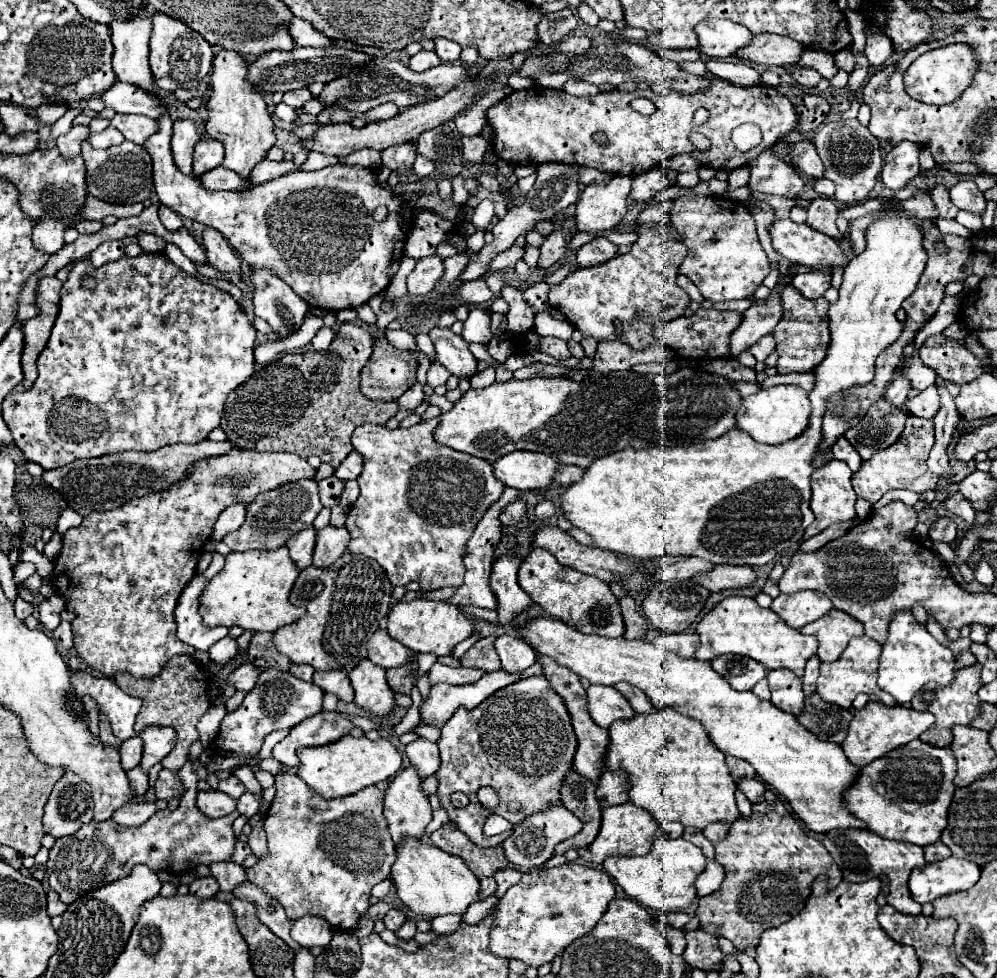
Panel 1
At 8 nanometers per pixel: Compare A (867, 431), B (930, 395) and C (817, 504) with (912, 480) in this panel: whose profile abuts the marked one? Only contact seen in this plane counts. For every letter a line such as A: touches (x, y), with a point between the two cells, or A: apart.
A: touches (892, 443)
B: touches (921, 417)
C: touches (852, 485)

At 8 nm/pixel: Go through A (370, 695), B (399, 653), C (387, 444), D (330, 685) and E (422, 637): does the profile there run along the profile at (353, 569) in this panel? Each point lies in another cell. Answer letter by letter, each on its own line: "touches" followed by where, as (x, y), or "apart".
A: touches (357, 664)
B: touches (367, 641)
C: touches (376, 562)
D: touches (332, 669)
E: touches (389, 608)

